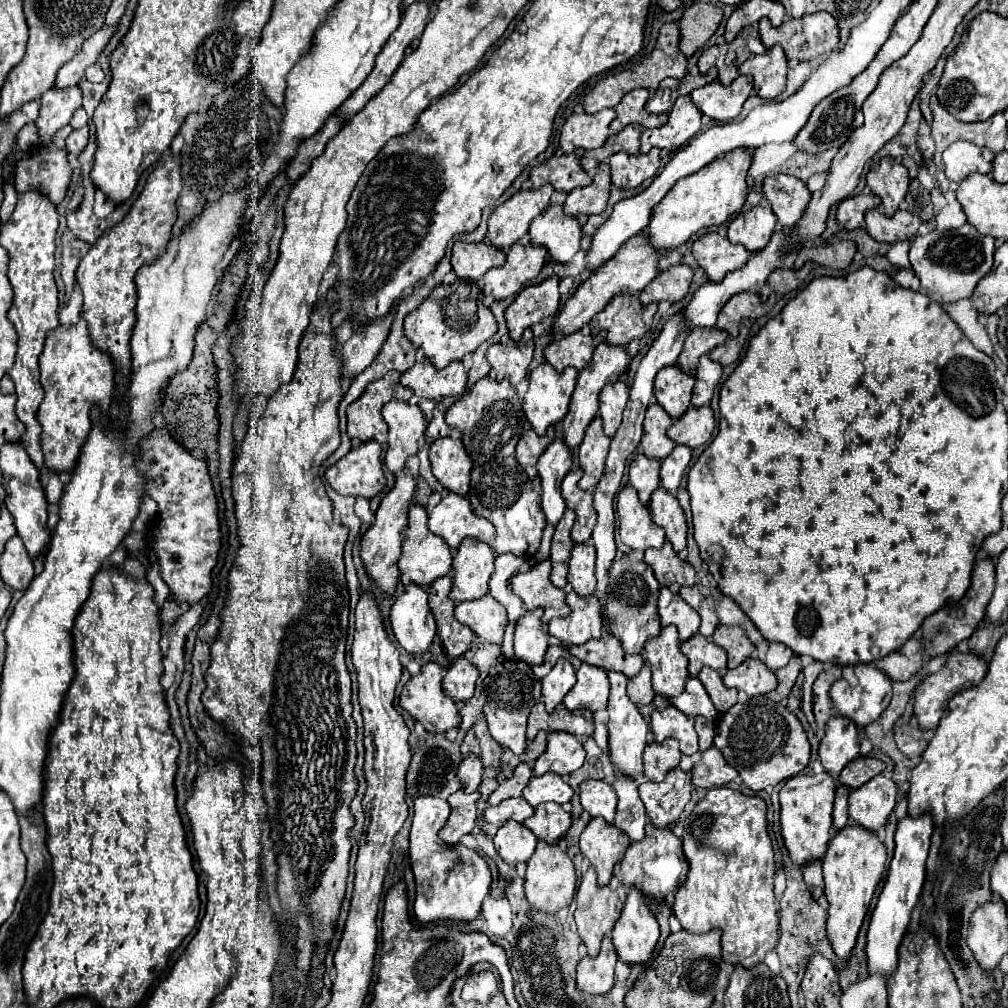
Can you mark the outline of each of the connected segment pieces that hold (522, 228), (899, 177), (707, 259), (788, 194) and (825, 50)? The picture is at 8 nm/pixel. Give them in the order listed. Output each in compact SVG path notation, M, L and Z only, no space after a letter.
M544 184L538 190L520 190L502 202L488 218L488 238L492 246L508 252L526 232L538 214L542 214L550 202L554 188Z
M890 156L882 158L866 174L866 184L882 200L886 216L892 216L898 210L900 202L906 196L908 182L910 182L910 178L908 178L906 166L898 164Z
M708 232L692 244L692 256L712 282L720 282L724 274L742 268L750 254L742 244L732 244L718 232Z
M776 174L764 178L762 192L770 202L778 222L784 228L792 228L804 214L804 208L810 202L810 192L806 184L794 176Z
M814 12L802 18L790 18L786 22L780 24L780 28L770 26L768 18L762 18L758 22L758 32L760 32L760 40L764 44L764 48L772 48L774 44L780 44L786 52L788 58L796 58L796 60L822 60L826 58L826 54L830 54L830 50L838 48L838 24L836 20L826 14L826 12Z

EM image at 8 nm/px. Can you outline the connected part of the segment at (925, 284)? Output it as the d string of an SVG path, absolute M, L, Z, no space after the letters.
M964 224L960 230L932 230L926 236L916 236L910 244L912 272L920 280L922 292L936 296L942 304L952 304L960 298L970 298L974 286L990 272L994 254L994 238L982 236L974 226Z

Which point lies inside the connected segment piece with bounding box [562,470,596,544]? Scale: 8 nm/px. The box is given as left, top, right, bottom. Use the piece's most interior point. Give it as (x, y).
(580, 501)

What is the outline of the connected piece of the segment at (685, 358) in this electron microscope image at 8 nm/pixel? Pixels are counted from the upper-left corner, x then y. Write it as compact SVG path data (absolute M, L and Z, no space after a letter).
M716 328L706 330L692 330L684 342L682 354L678 356L678 368L690 376L694 376L694 370L698 366L698 358L702 354L708 354L712 348L724 344L728 338L726 332Z

